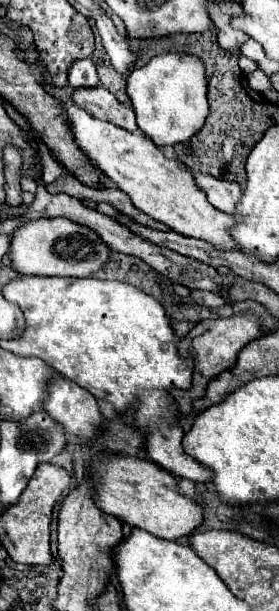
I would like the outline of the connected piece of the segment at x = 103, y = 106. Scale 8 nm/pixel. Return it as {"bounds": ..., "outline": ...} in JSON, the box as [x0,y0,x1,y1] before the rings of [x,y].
{"bounds":[72,87,138,131],"outline":[[[84,87],[84,89],[74,89],[72,95],[74,103],[82,109],[86,109],[86,113],[90,113],[92,117],[110,121],[122,129],[134,131],[138,129],[136,125],[136,117],[134,111],[122,103],[116,101],[116,97],[106,91],[104,87]]]}

